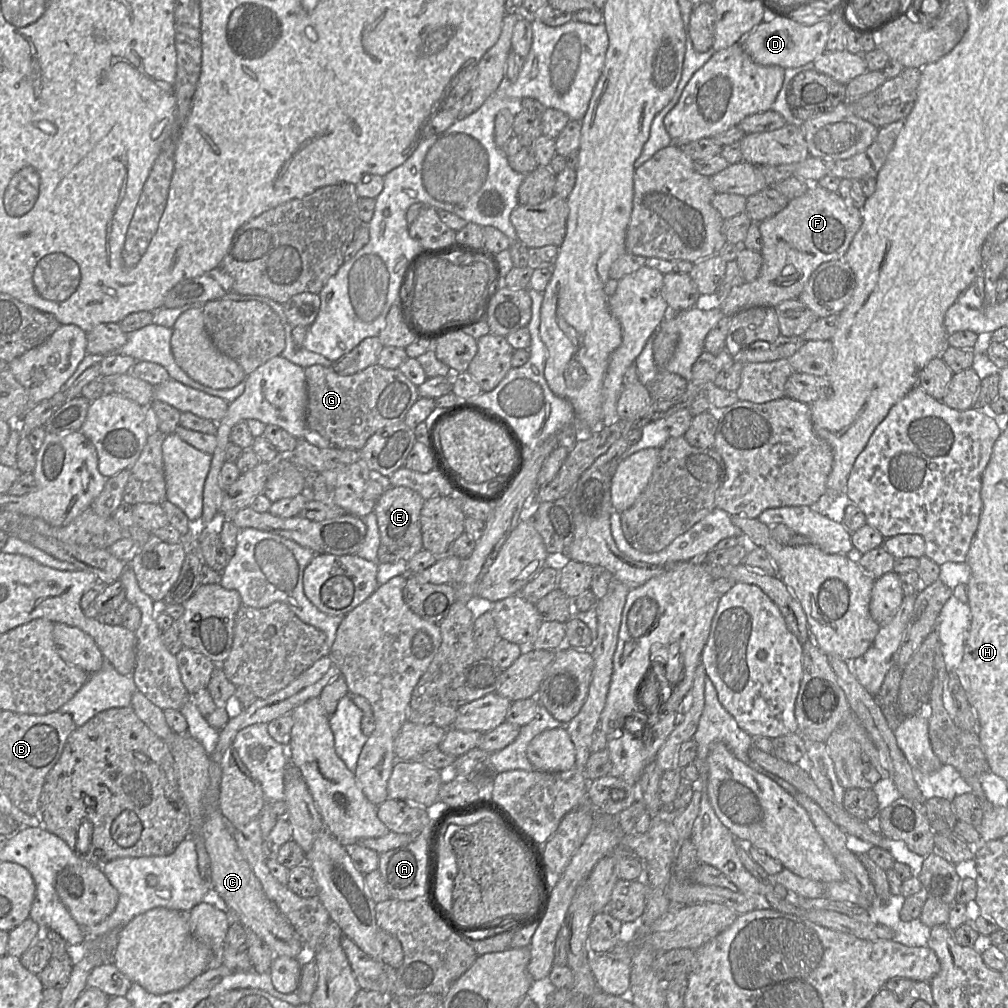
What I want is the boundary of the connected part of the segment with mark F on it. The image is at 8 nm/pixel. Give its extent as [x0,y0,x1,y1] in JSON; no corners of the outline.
[718,184,862,316]

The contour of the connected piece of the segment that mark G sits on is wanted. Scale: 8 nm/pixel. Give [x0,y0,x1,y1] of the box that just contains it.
[304,364,420,450]

